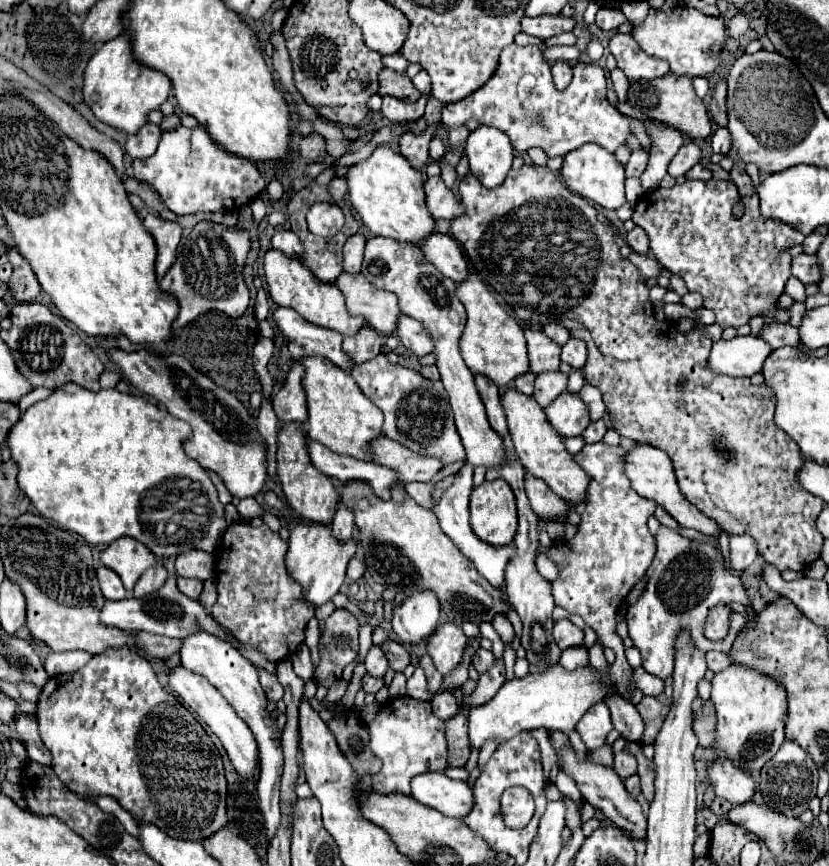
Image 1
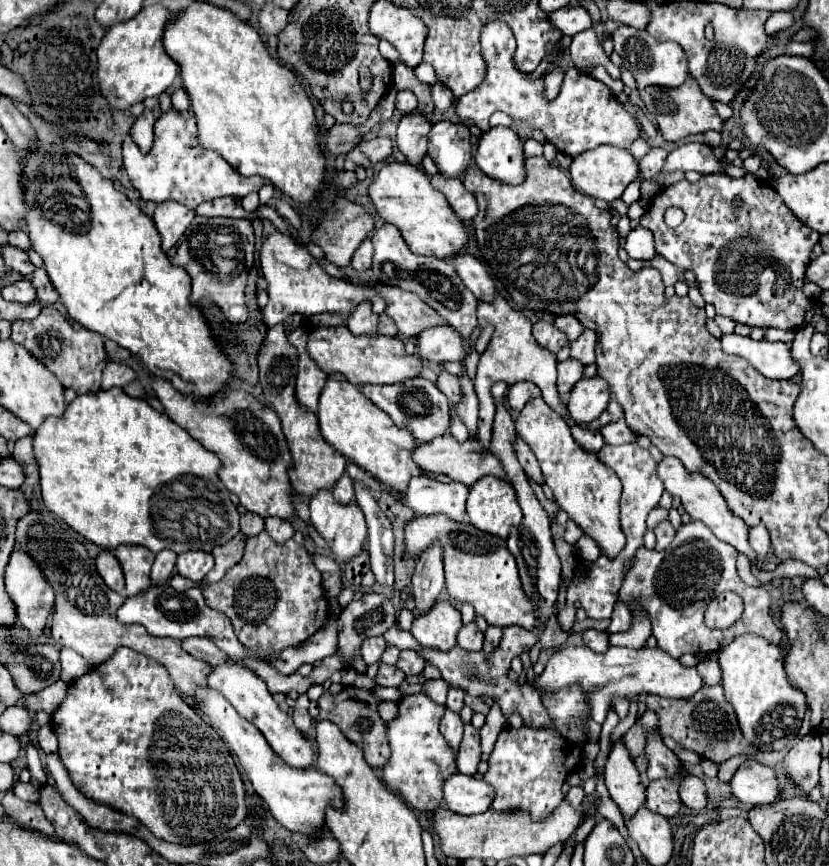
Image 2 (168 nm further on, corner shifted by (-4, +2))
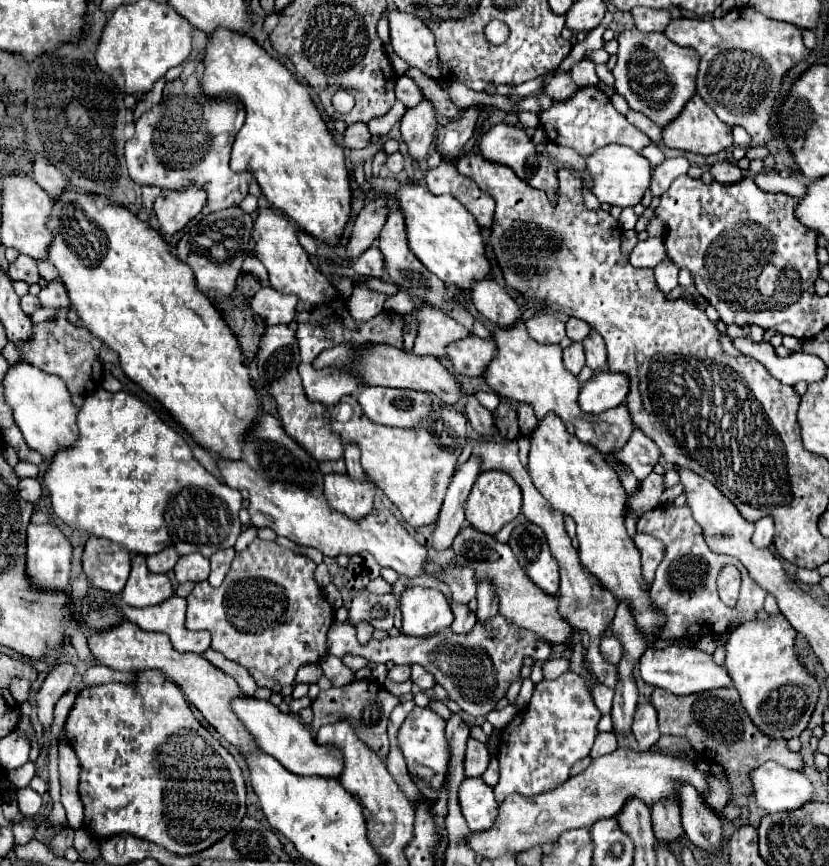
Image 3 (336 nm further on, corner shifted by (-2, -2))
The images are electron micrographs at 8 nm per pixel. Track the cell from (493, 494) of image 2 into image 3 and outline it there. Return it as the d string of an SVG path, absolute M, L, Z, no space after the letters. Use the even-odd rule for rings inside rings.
M482 471L478 475L470 495L468 495L466 519L468 519L468 523L474 529L484 531L488 535L494 535L506 523L516 519L520 509L522 509L522 493L520 493L520 487L516 485L516 481L508 473L504 473L504 471Z

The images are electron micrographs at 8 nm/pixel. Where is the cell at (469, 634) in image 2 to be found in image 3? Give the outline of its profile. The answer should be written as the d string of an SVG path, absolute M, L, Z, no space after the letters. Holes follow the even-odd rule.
M452 601L450 607L452 607L452 613L454 613L454 621L452 621L450 629L454 629L454 633L466 633L466 631L470 631L472 625L476 623L476 615L468 609L468 605Z

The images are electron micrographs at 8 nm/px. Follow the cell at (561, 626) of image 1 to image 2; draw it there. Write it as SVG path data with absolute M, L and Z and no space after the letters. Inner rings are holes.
M586 629L586 631L582 631L582 643L586 647L590 647L592 651L602 653L602 651L608 649L608 635L600 633L596 629Z

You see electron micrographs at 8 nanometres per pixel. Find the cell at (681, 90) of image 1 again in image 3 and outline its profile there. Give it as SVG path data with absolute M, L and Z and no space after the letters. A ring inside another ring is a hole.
M698 95L692 97L678 121L672 121L662 135L666 147L698 155L714 155L734 145L732 129L728 129L728 125L724 125Z

